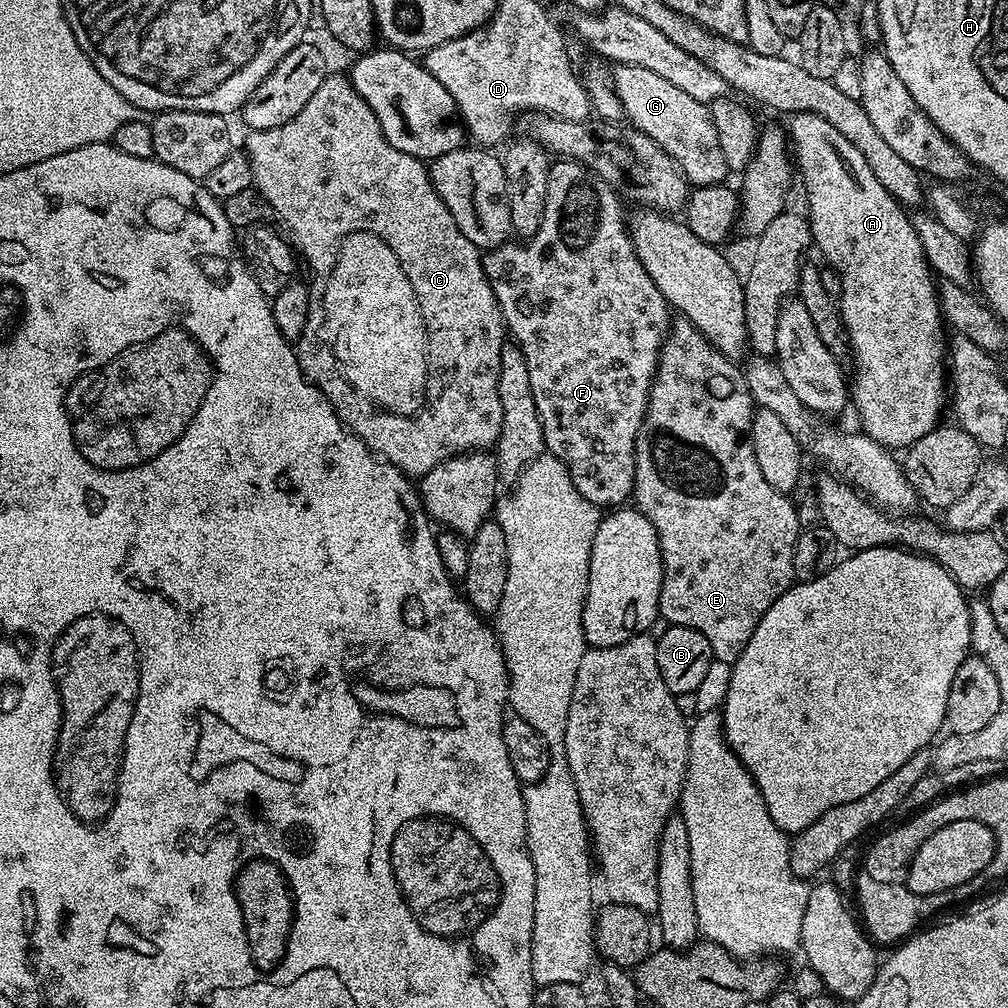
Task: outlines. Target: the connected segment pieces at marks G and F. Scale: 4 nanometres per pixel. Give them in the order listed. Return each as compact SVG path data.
M618 64L611 70L610 83L622 102L627 123L632 123L635 131L654 138L654 142L658 142L658 146L674 158L689 185L705 188L711 184L724 184L726 178L729 179L726 158L722 158L722 145L718 142L718 130L714 130L709 105L698 102L698 98L691 94L685 94L667 78L654 74L654 70L629 64Z
M569 158L555 161L550 170L550 186L546 194L546 210L542 214L542 222L531 240L523 242L505 242L498 248L489 248L483 253L484 273L494 290L494 298L498 298L498 306L504 315L504 326L507 335L519 344L526 358L526 366L530 370L530 390L534 390L534 406L538 406L538 414L542 422L545 449L557 456L566 466L578 494L586 498L601 510L612 510L623 505L631 497L636 469L636 435L644 421L648 409L648 391L652 388L652 379L656 377L656 365L660 363L660 350L670 332L670 306L664 295L654 286L654 278L646 274L642 262L638 262L638 254L628 234L626 212L620 205L621 197L603 182L595 182L593 173L583 164Z

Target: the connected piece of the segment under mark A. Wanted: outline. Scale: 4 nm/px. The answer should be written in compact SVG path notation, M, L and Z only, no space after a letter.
M798 112L791 117L792 120L786 125L786 130L790 135L794 147L794 160L798 165L798 172L804 175L804 192L808 195L808 212L806 219L812 227L812 241L815 251L820 251L828 259L830 267L836 271L836 276L840 279L840 292L838 288L838 303L840 305L840 317L844 323L844 335L847 347L852 352L852 364L856 369L850 372L850 404L860 415L859 427L865 436L872 440L877 440L889 450L906 450L918 438L930 434L941 423L940 411L946 408L946 336L944 340L945 325L942 323L940 314L940 301L938 299L938 288L934 283L934 273L928 267L928 259L922 250L922 242L918 242L918 234L912 225L912 216L907 212L905 205L899 204L894 197L874 178L874 170L870 170L870 162L858 154L858 150L838 130L818 114L809 112Z

